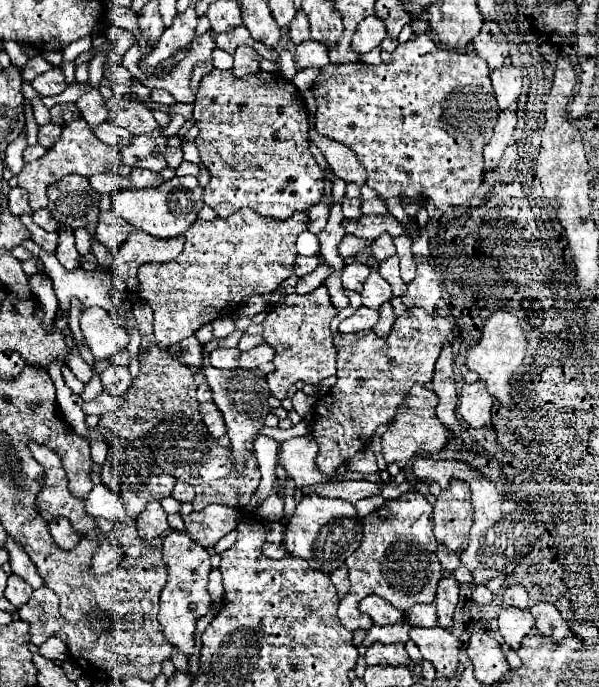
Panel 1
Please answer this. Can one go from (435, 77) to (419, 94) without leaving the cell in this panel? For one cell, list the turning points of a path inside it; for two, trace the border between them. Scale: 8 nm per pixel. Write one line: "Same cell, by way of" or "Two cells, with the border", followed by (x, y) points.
Same cell, by way of (426, 87)

